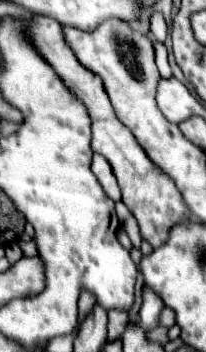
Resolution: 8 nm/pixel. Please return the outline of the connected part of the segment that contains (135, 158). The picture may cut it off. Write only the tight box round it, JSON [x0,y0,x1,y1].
[29,17,189,247]

